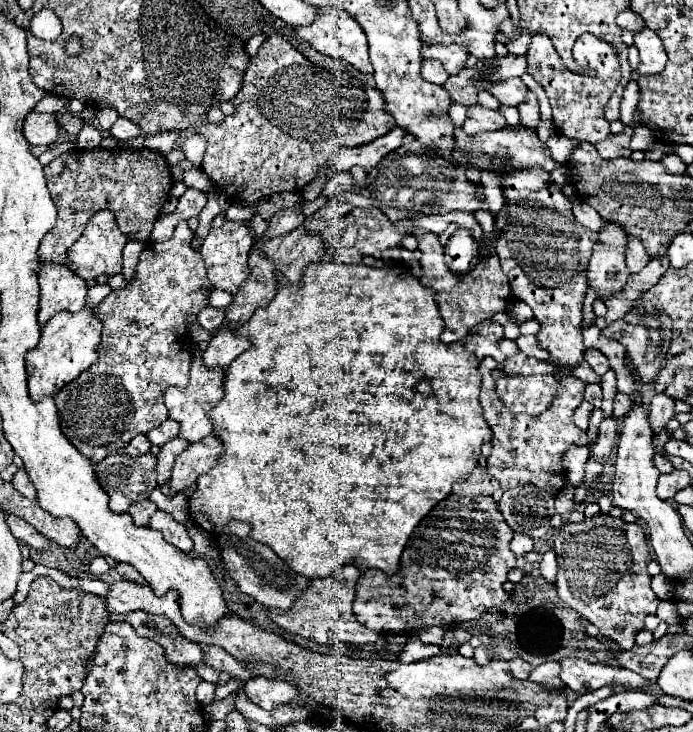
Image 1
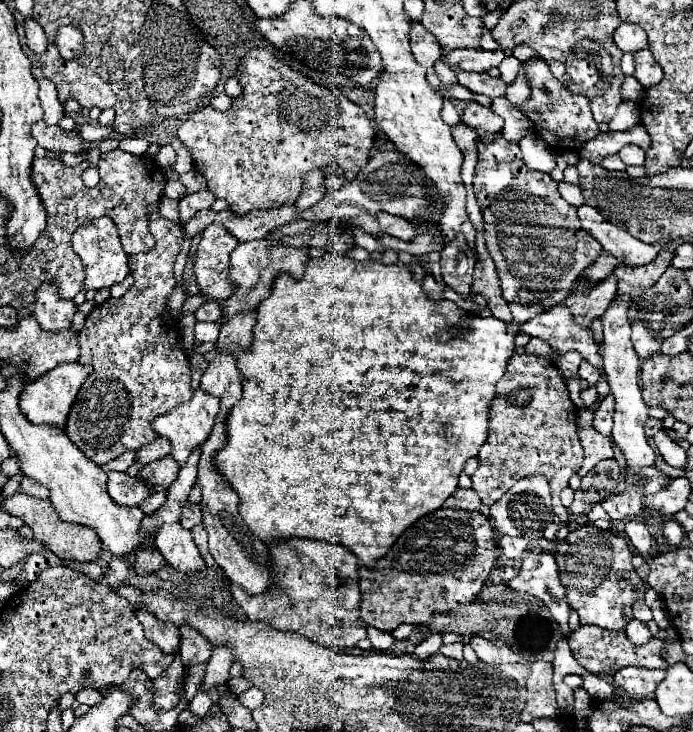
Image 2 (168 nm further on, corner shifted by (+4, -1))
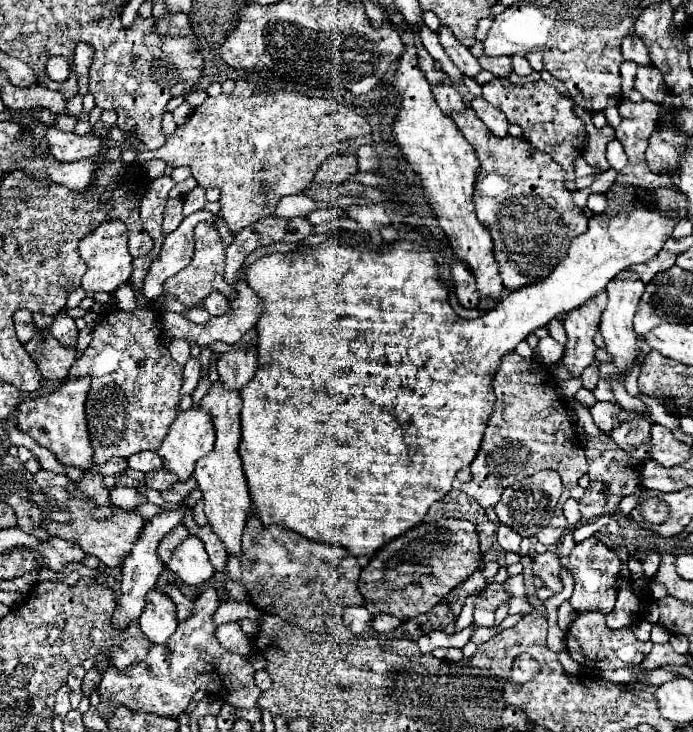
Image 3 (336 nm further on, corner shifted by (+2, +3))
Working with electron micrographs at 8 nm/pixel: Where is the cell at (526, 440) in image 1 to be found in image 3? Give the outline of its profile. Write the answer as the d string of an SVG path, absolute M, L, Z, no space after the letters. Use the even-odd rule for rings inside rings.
M511 351L509 355L503 355L503 361L499 363L499 369L493 379L493 391L497 397L495 409L491 413L491 419L487 421L481 449L471 463L473 479L461 485L463 493L467 493L473 501L477 501L483 509L487 509L487 507L495 507L495 503L501 499L503 489L525 479L527 475L533 475L541 469L557 471L563 481L563 492L553 519L549 521L547 527L543 527L537 533L539 543L547 547L557 545L563 539L567 531L563 505L570 498L571 489L577 487L579 477L587 473L583 447L575 437L575 427L569 421L567 407L559 399L555 385L549 385L549 383L555 383L555 377L547 365L541 365L533 359L523 359L515 351ZM521 371L523 373L529 371L533 377L517 375Z

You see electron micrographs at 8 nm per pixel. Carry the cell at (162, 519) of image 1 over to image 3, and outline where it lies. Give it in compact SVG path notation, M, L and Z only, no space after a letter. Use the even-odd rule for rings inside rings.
M189 535L175 551L167 567L181 577L187 585L201 585L209 581L215 573L213 565L209 563L209 555L203 547L203 541L195 535Z

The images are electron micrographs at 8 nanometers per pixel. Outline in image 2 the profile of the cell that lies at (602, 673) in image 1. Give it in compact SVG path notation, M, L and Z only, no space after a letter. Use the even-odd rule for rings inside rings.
M623 667L615 671L613 687L627 693L631 699L649 699L655 695L655 687L663 677L665 677L665 671Z

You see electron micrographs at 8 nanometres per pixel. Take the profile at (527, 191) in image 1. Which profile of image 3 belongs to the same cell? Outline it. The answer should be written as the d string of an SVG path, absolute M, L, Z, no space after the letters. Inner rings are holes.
M467 107L463 113L451 111L449 117L455 121L457 129L465 135L465 139L475 147L475 153L481 161L481 173L475 183L473 203L477 209L479 221L491 231L495 241L495 259L499 263L501 279L507 291L515 291L515 287L523 287L523 283L535 283L535 279L541 279L559 263L559 257L563 257L563 251L567 251L567 243L581 235L587 229L587 217L581 213L581 209L573 203L571 193L567 191L565 183L567 175L561 169L561 165L547 153L535 151L531 143L527 143L523 137L495 137L491 131L483 125L483 121L475 115L471 107Z

